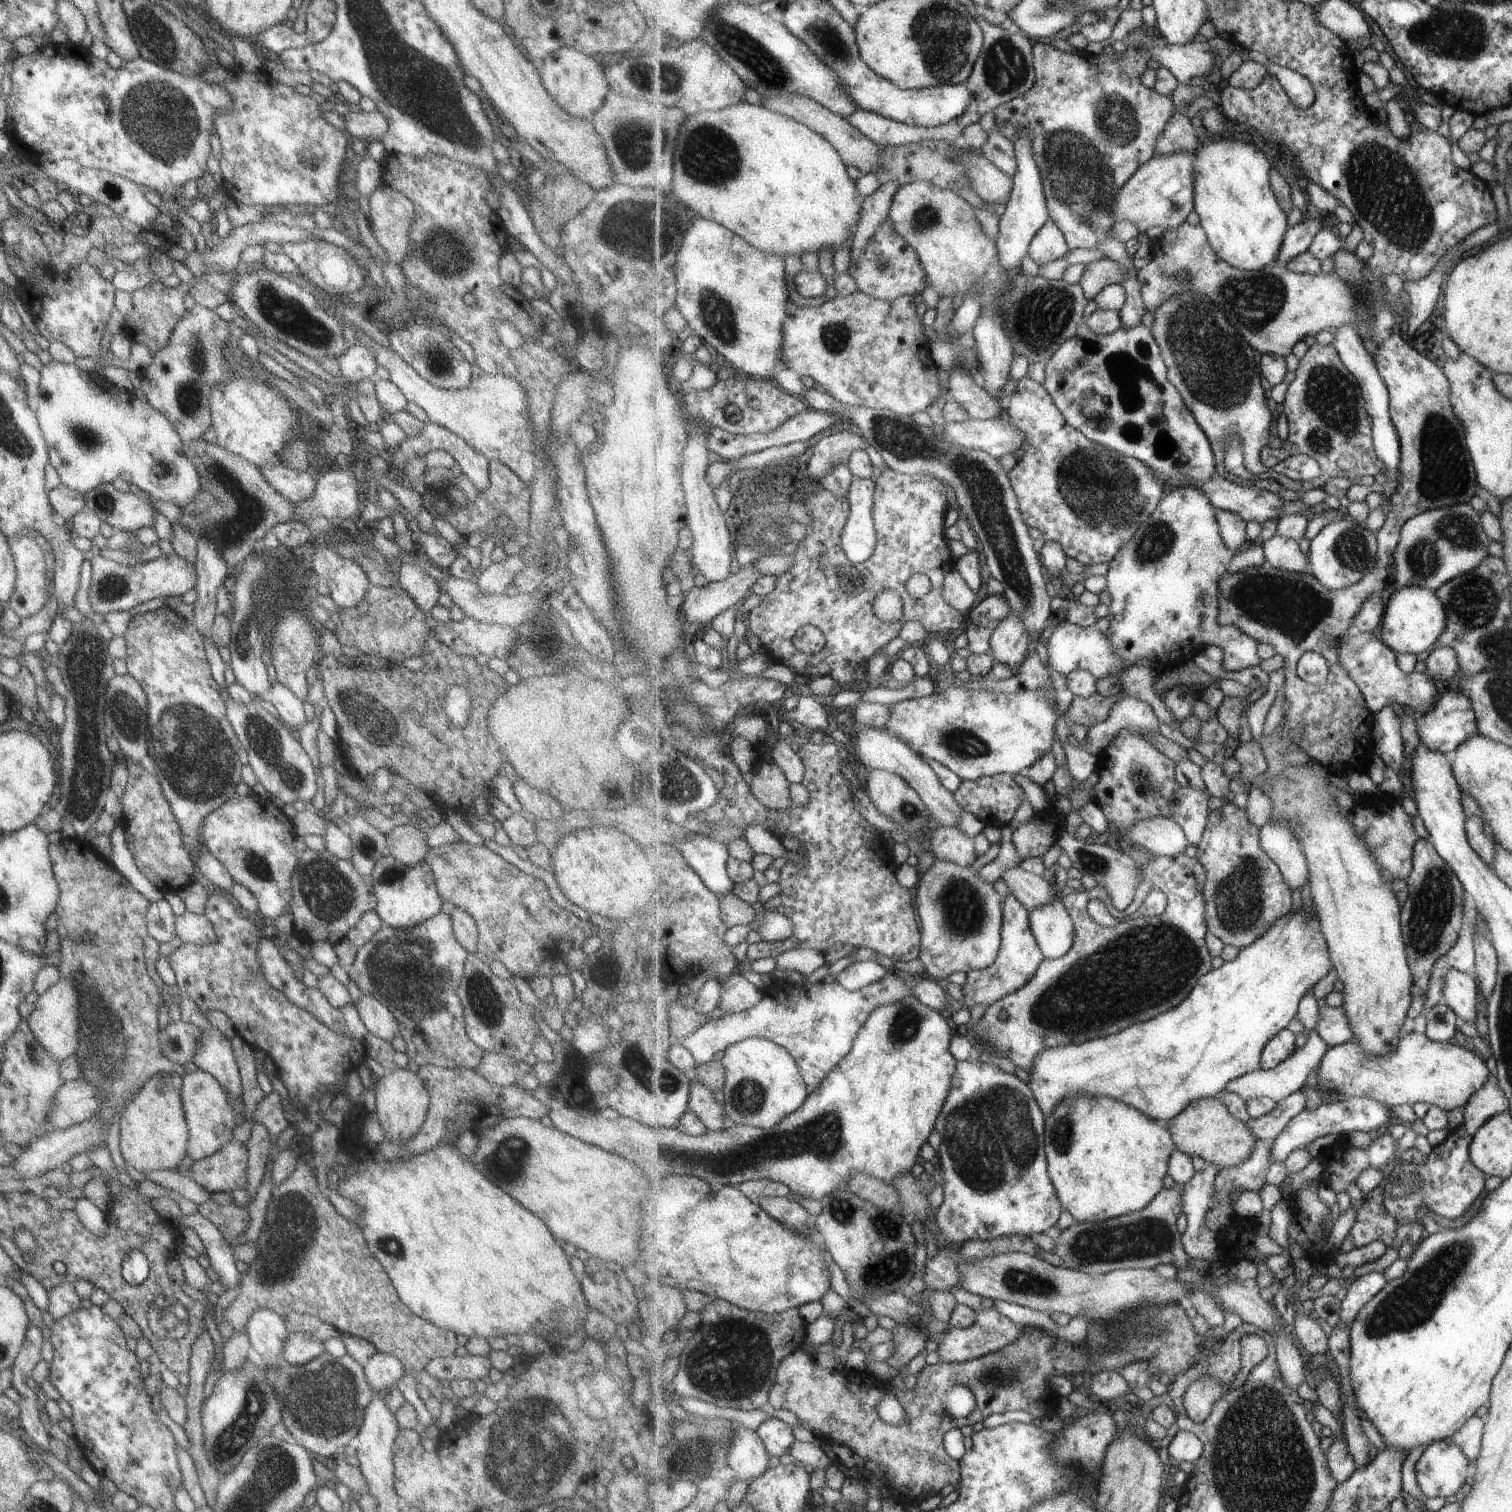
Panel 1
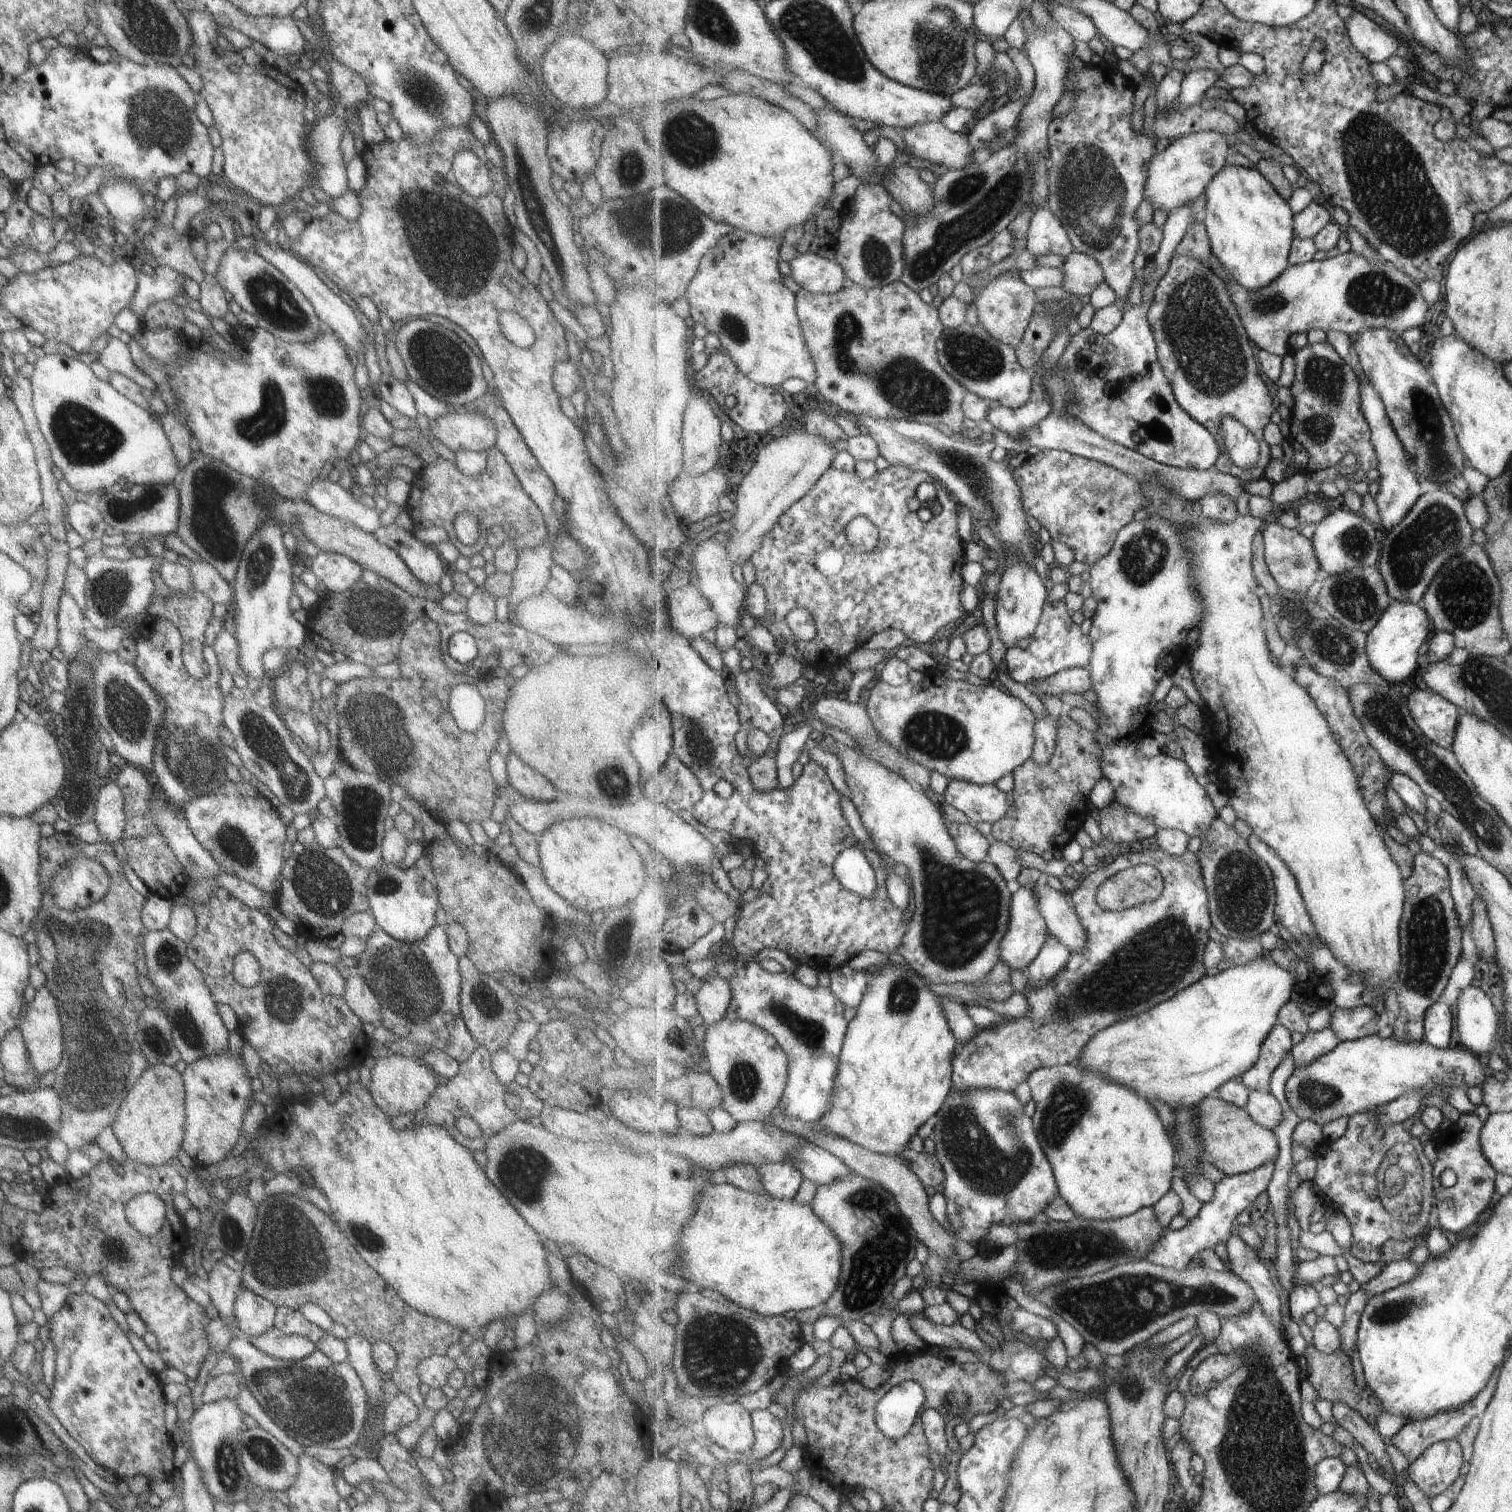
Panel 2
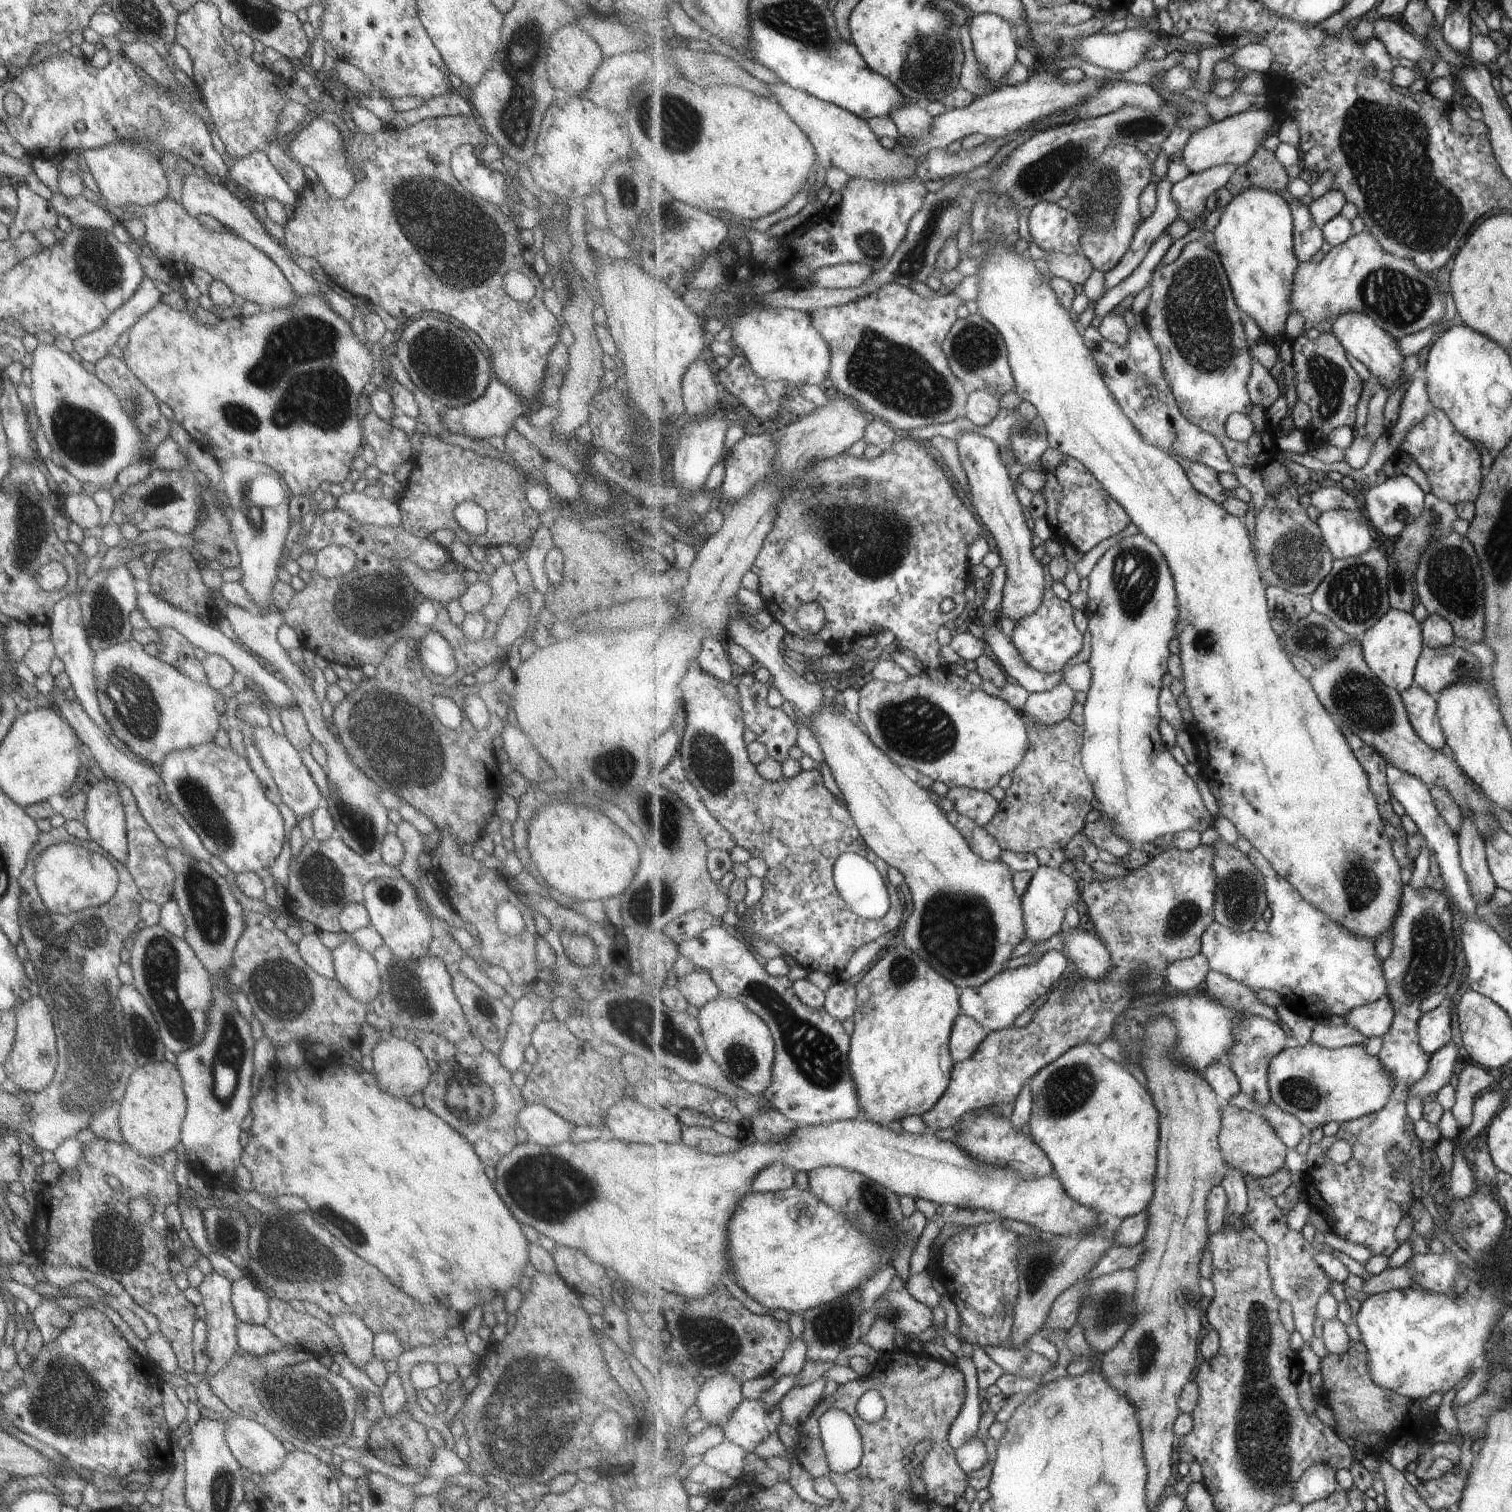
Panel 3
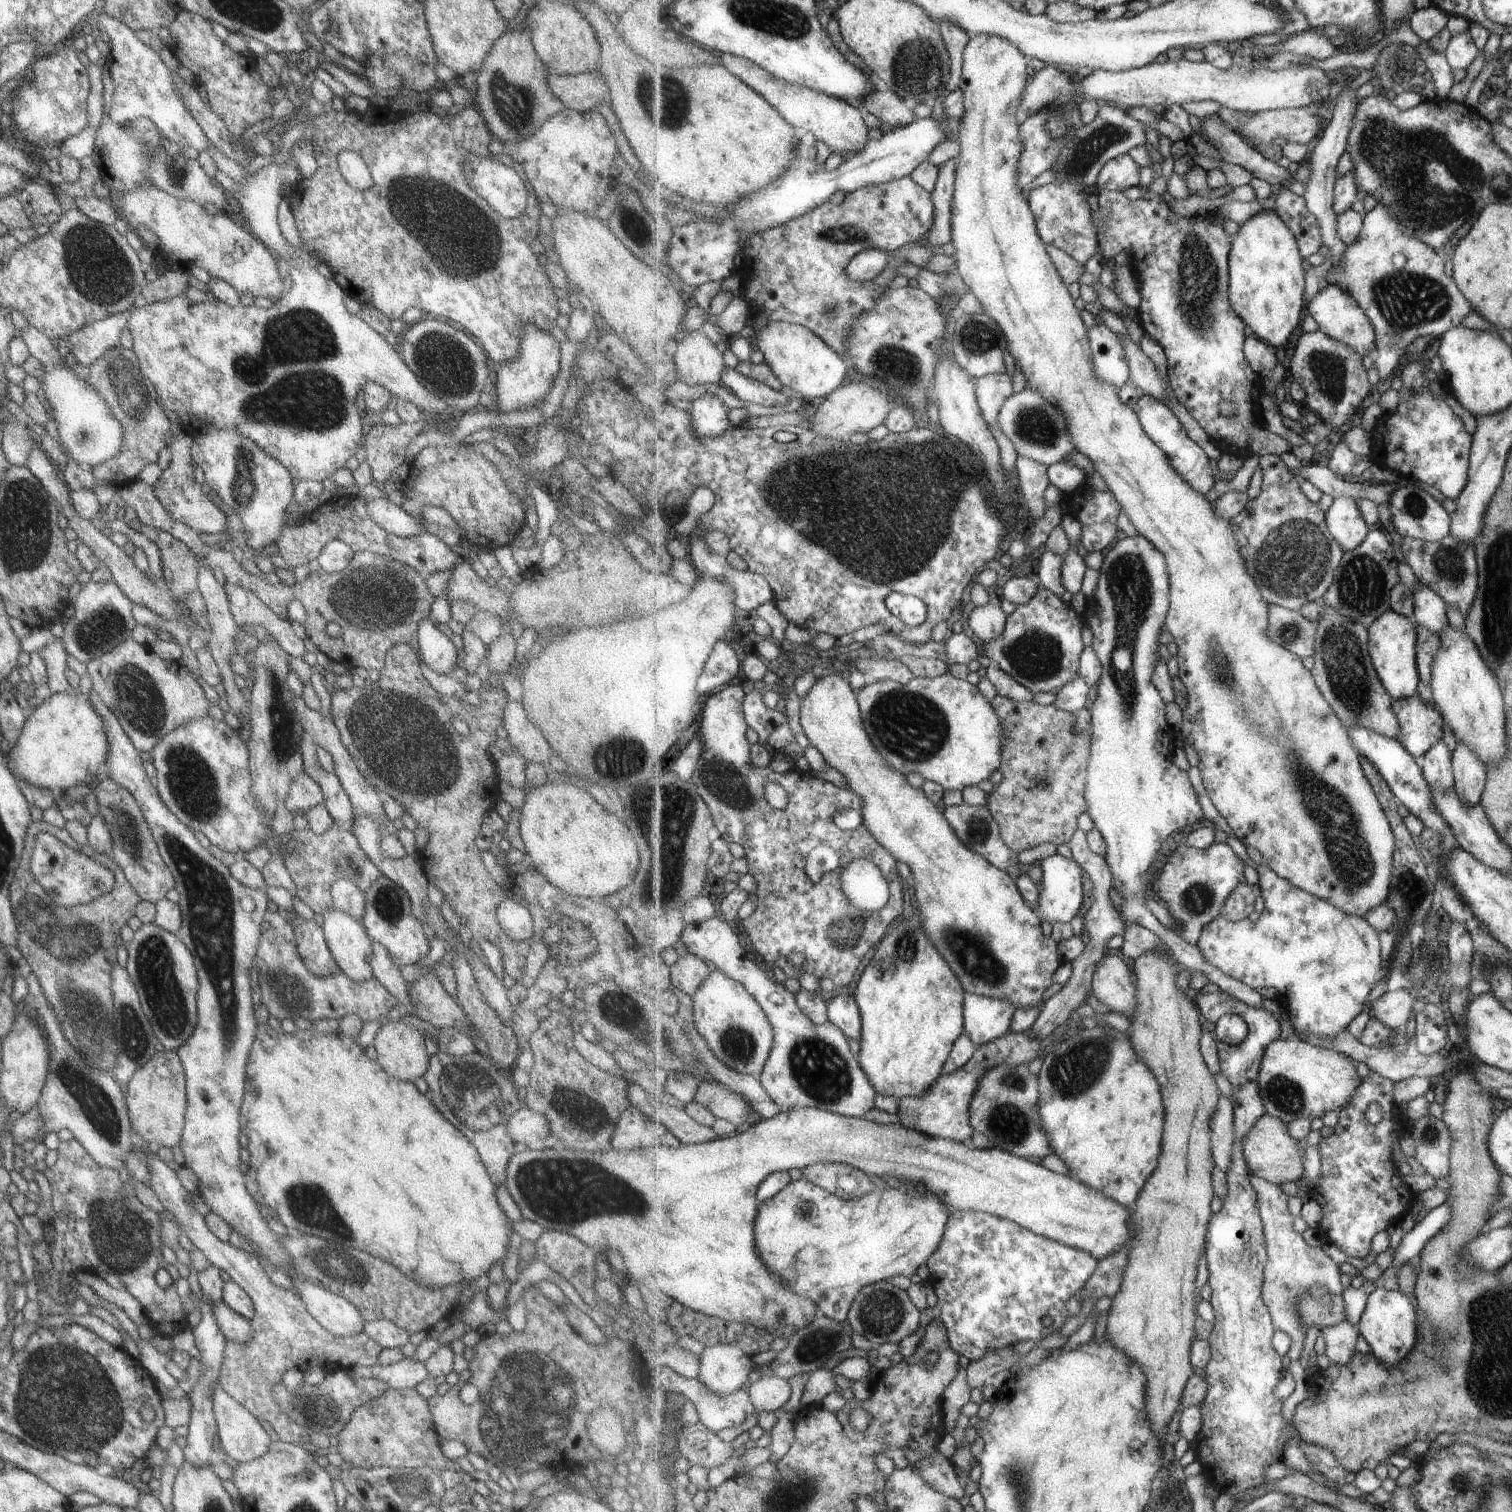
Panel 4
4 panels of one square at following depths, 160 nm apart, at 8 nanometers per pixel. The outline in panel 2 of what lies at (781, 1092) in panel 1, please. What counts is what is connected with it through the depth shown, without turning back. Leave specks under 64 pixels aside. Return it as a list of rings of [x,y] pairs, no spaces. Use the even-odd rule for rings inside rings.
[[[726,1015],[721,1021],[707,1027],[705,1036],[705,1058],[709,1062],[711,1076],[719,1083],[724,1094],[722,1107],[736,1118],[738,1123],[759,1121],[766,1123],[770,1114],[778,1108],[789,1080],[789,1059],[780,1042],[757,1024],[741,1019],[729,1019]]]

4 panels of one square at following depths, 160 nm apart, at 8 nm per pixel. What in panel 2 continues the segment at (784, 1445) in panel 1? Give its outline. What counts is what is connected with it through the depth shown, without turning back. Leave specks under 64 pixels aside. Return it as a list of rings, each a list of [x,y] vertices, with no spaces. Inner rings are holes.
[[[767,1409],[756,1410],[752,1413],[752,1421],[756,1434],[756,1444],[749,1452],[748,1458],[755,1462],[767,1458],[783,1444],[783,1424],[777,1416]]]

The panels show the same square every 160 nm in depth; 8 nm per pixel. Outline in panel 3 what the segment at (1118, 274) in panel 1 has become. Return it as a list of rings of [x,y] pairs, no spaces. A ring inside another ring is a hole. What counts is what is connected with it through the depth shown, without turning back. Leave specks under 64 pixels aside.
[[[1050,252],[1046,254],[1045,259],[1053,277],[1065,279],[1072,286],[1079,286],[1079,284],[1084,286],[1095,270],[1089,258],[1082,253],[1071,256]]]

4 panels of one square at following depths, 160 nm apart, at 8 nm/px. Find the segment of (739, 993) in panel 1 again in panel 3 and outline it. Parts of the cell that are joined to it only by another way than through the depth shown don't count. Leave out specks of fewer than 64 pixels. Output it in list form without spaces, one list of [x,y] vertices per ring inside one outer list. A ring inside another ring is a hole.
[[[694,968],[675,982],[676,988],[686,996],[694,1012],[703,1008],[709,1000],[719,998],[720,989],[710,974],[702,969]]]

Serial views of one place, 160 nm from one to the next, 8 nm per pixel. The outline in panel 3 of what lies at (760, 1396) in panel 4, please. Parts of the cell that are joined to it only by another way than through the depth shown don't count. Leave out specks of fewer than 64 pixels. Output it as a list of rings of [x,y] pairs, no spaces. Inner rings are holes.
[[[822,1375],[806,1387],[795,1387],[787,1392],[780,1404],[783,1422],[792,1425],[803,1423],[820,1403],[827,1382],[829,1380]]]

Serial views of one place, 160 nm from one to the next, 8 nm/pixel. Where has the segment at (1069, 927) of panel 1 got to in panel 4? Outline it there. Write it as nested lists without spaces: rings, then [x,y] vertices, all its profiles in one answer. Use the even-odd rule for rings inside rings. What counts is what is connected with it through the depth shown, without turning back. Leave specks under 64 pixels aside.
[[[965,993],[964,1030],[977,1048],[1011,1031],[1015,1013],[1009,999]]]

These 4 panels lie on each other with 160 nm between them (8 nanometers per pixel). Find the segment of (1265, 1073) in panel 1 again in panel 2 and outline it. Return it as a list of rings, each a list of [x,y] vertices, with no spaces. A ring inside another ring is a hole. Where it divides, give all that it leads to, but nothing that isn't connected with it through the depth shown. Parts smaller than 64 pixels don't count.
[[[1330,1026],[1322,1031],[1310,1030],[1302,1041],[1294,1044],[1290,1053],[1296,1067],[1306,1067],[1320,1056],[1335,1050],[1340,1042]]]

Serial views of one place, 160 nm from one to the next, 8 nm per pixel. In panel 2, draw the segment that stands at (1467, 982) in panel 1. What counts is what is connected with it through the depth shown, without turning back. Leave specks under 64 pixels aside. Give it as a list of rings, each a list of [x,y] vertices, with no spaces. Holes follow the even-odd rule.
[[[1468,985],[1457,997],[1457,1030],[1459,1045],[1471,1049],[1483,1060],[1489,1052],[1495,1053],[1498,1040],[1498,1024],[1500,1023],[1500,1010],[1495,1008],[1491,998],[1477,986]]]

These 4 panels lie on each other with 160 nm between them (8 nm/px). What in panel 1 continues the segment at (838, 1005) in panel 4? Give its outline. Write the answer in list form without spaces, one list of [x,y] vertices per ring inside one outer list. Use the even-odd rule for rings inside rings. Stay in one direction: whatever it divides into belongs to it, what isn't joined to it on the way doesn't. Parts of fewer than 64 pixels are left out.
[[[875,960],[857,961],[842,970],[836,978],[845,988],[856,991],[883,980],[891,971]]]

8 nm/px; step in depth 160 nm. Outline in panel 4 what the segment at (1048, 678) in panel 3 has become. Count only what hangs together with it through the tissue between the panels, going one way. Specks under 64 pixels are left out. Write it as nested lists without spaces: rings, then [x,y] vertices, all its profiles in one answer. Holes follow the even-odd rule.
[[[988,602],[986,605],[976,607],[969,615],[968,621],[971,630],[978,636],[978,641],[980,643],[990,643],[1003,636],[1006,629],[1007,617],[1007,614],[1001,610],[1001,606]]]

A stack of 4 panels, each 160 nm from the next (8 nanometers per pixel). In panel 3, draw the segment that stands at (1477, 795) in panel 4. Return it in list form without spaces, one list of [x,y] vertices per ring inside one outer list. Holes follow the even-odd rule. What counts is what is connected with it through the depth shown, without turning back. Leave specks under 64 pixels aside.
[[[1462,814],[1461,820],[1463,822],[1458,839],[1465,874],[1469,876],[1473,898],[1477,898],[1479,904],[1488,904],[1498,887],[1489,868],[1485,841],[1477,830],[1477,824],[1473,824],[1475,820],[1471,816]]]

